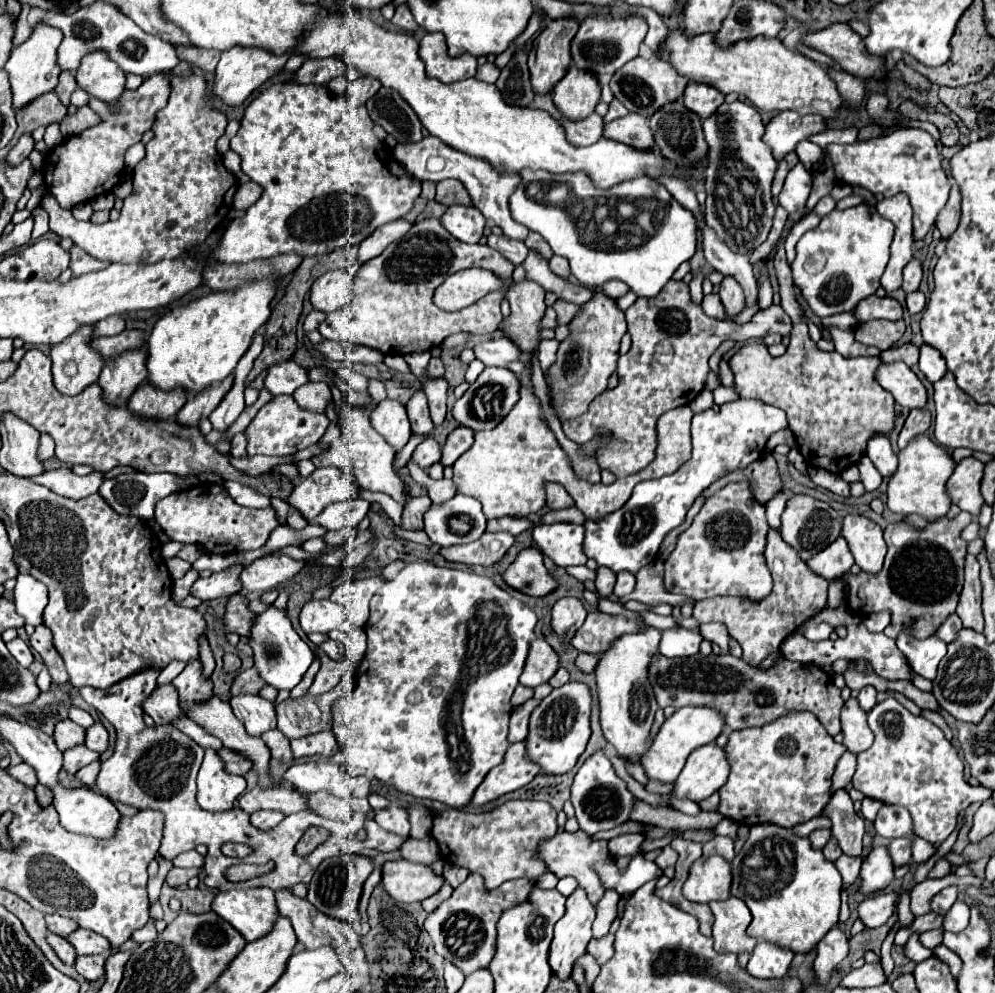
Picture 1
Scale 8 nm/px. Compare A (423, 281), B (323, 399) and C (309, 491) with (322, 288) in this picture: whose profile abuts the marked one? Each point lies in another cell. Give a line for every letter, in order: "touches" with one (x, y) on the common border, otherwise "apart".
A: touches (348, 302)
B: apart
C: apart

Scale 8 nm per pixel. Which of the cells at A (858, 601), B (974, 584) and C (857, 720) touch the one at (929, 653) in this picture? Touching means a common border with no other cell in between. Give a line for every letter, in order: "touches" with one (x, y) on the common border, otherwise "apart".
A: touches (912, 636)
B: apart
C: apart

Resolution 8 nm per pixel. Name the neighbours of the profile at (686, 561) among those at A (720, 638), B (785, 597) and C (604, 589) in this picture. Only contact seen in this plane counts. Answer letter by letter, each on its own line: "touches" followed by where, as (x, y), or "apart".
A: apart
B: touches (747, 598)
C: apart

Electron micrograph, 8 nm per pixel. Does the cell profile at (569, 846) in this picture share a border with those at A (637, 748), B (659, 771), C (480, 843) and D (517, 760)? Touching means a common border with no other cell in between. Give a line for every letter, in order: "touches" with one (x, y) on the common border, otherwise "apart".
A: apart
B: apart
C: touches (537, 849)
D: apart

